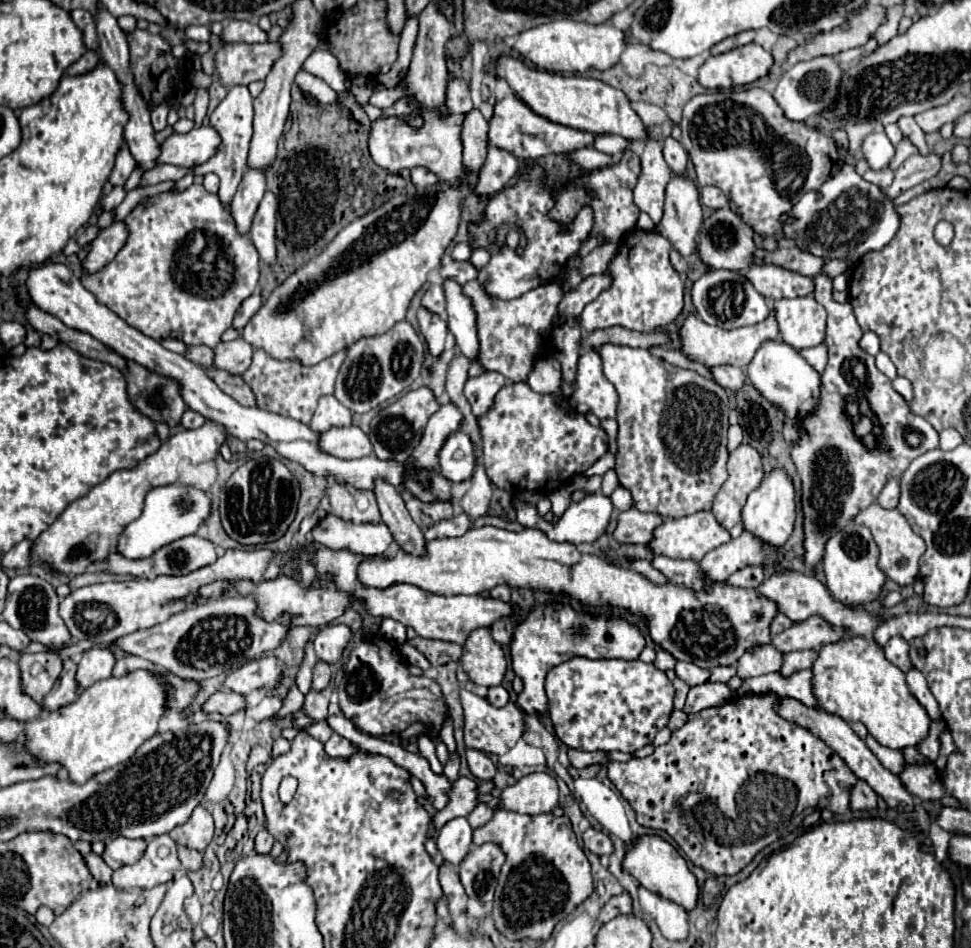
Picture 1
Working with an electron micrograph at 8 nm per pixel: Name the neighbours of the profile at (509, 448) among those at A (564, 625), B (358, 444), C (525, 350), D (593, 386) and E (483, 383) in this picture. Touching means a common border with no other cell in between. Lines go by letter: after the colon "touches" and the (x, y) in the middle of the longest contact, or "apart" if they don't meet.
A: apart
B: apart
C: touches (517, 381)
D: touches (567, 410)
E: touches (492, 402)

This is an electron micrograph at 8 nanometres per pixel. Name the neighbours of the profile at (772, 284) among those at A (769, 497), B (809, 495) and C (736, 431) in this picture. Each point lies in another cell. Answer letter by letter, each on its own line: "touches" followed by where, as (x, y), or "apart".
A: apart
B: touches (813, 285)
C: apart

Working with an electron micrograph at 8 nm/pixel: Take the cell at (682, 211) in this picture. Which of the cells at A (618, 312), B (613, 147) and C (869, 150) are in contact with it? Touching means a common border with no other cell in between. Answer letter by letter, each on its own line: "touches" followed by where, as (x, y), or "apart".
A: touches (664, 236)
B: apart
C: apart

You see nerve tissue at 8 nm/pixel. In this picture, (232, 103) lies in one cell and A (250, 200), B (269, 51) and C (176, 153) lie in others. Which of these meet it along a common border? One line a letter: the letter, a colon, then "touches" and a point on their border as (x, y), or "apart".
A: touches (237, 186)
B: touches (238, 84)
C: touches (216, 147)

